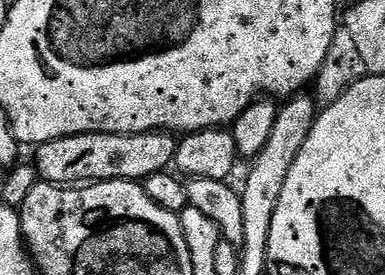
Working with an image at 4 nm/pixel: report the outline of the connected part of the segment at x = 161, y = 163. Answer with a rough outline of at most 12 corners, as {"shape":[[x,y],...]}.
{"shape":[[87,132],[35,149],[45,184],[142,182],[173,167],[171,132]]}

